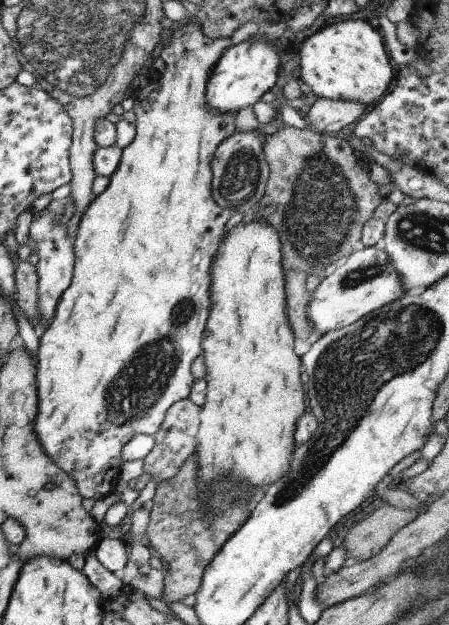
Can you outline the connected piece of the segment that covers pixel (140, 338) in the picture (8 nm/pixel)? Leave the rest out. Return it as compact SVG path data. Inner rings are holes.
M190 19L187 23L182 24L180 28L174 30L170 36L170 42L168 42L168 44L166 44L166 46L164 46L164 48L161 49L159 54L159 57L163 60L163 63L165 64L165 67L162 69L162 72L160 73L162 74L162 76L158 76L158 74L151 75L145 87L147 89L147 95L146 95L147 97L142 97L142 99L133 101L132 110L133 113L135 114L135 120L133 123L133 125L135 126L135 135L134 138L132 139L132 142L130 142L128 146L125 146L121 150L121 157L118 166L116 167L116 170L108 178L109 179L108 186L99 195L95 196L94 200L92 200L92 202L85 208L85 211L79 216L78 223L76 224L77 231L73 240L74 266L73 266L73 275L71 276L70 279L70 284L62 291L62 294L59 296L58 304L56 305L54 314L52 315L50 322L48 322L48 326L46 326L39 333L39 343L38 343L37 353L35 356L36 358L35 381L36 381L36 388L37 388L38 410L36 413L36 418L34 419L34 429L35 429L36 438L39 440L39 443L41 444L42 450L45 452L45 455L47 457L50 457L56 463L56 466L61 471L67 471L67 473L74 479L74 484L76 485L79 495L82 498L92 498L92 500L96 501L99 498L102 498L114 492L115 491L114 487L116 485L116 480L119 474L119 466L122 463L121 460L122 445L125 442L128 442L128 440L130 440L130 438L132 438L132 436L134 436L135 434L155 433L158 430L158 427L162 424L165 412L168 410L168 408L170 408L170 406L172 406L172 404L174 404L175 402L185 399L189 395L191 384L194 381L189 368L191 367L193 360L198 355L201 354L201 340L205 329L205 322L207 319L207 314L210 306L210 300L208 300L208 284L210 284L210 278L208 278L208 266L210 266L210 262L212 262L212 256L214 256L214 252L216 252L216 246L218 246L218 242L220 242L220 238L224 234L222 228L226 220L228 220L228 218L230 218L230 216L233 215L232 211L216 206L214 200L210 198L211 196L210 165L216 147L225 138L228 138L228 136L230 136L234 132L234 117L236 114L232 114L231 112L225 112L225 113L212 112L209 111L209 108L206 108L205 90L207 85L207 78L209 77L209 74L211 73L213 66L216 64L216 61L219 59L219 56L229 46L232 46L233 44L238 44L242 41L249 40L250 38L256 35L262 36L267 40L276 41L282 35L283 31L287 27L288 26L286 26L284 20L280 20L278 22L272 22L272 23L259 22L257 24L252 21L246 21L245 23L242 23L234 32L232 32L230 36L224 38L209 39L201 31L200 24L196 22L194 19ZM106 374L120 374L120 380L116 380L116 382L114 382L114 380L110 380L110 378L108 378Z

